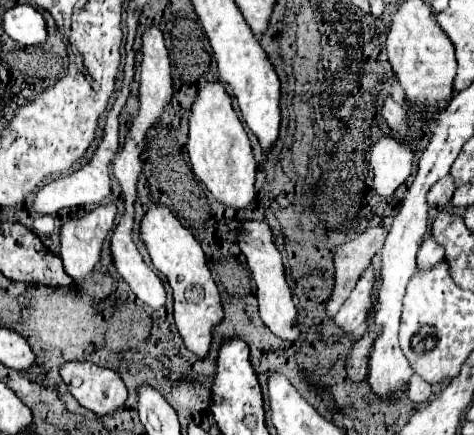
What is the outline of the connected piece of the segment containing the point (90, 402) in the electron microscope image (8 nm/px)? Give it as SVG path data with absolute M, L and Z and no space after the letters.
M73 361L61 367L61 377L79 405L101 417L125 407L127 387L121 375L111 369L89 361Z

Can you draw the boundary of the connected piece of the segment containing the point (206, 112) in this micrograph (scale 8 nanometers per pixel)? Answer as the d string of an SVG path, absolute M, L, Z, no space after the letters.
M207 83L197 93L189 119L187 151L195 177L213 193L219 203L233 209L245 209L255 201L257 163L251 151L247 131L243 129L231 105L231 97L221 83Z

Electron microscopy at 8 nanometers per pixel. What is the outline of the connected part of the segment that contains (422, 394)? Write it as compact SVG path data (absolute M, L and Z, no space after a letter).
M413 375L411 381L409 381L407 393L409 393L409 399L411 399L411 401L415 401L415 403L425 403L425 401L431 397L433 389L431 389L431 385L429 385L427 381L423 381L419 375Z

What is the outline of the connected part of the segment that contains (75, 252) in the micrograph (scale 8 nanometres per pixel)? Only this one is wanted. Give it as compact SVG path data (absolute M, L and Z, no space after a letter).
M105 203L105 205L99 205L93 211L77 217L77 219L63 221L63 225L61 225L61 251L59 251L59 257L63 259L63 267L65 267L65 273L69 277L73 277L75 281L85 279L97 267L97 263L101 261L103 241L113 231L115 215L117 215L117 205L115 203Z

